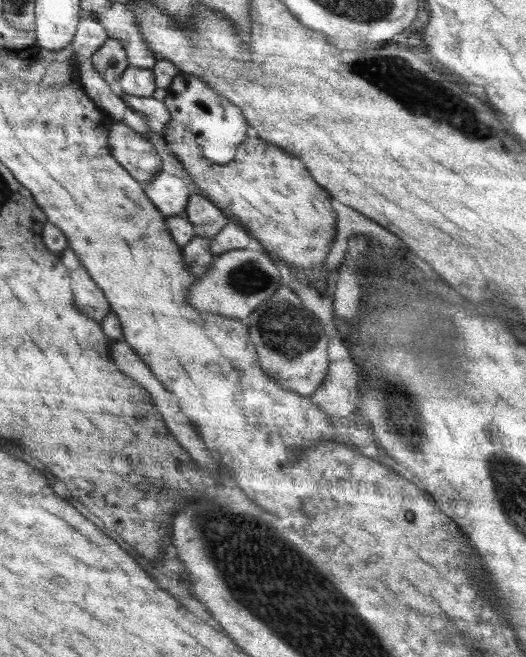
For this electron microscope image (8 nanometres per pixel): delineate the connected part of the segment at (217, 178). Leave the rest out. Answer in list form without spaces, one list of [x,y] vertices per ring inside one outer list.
[[[170,120],[166,126],[157,126],[157,130],[164,137],[168,149],[176,155],[178,162],[182,163],[182,167],[186,169],[190,179],[198,187],[196,193],[210,199],[212,204],[220,208],[222,213],[228,217],[229,222],[238,223],[250,233],[250,236],[258,238],[264,248],[280,254],[280,258],[284,262],[298,266],[304,272],[318,274],[316,280],[312,280],[312,286],[318,286],[318,288],[324,286],[320,264],[324,262],[324,258],[332,246],[332,240],[336,236],[336,216],[330,208],[330,194],[322,186],[312,182],[312,176],[308,174],[308,170],[304,168],[305,164],[298,160],[297,156],[276,145],[266,143],[260,137],[252,137],[238,145],[234,159],[226,164],[216,164],[202,156],[194,135],[176,120]]]

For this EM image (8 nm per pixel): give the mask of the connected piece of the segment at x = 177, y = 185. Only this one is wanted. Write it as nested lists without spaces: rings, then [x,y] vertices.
[[[160,170],[152,177],[152,181],[142,184],[142,187],[162,216],[184,215],[190,192],[178,176]]]

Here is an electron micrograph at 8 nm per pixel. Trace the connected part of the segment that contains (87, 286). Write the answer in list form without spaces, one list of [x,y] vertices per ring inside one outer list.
[[[69,246],[61,252],[59,257],[71,278],[74,306],[92,320],[102,322],[111,310],[104,291],[90,278],[86,268],[78,260],[78,255]]]

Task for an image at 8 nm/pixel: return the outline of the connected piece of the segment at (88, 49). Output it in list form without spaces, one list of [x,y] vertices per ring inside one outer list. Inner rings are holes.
[[[80,12],[77,31],[71,45],[78,57],[91,57],[107,40],[109,36],[105,28],[88,12]]]

